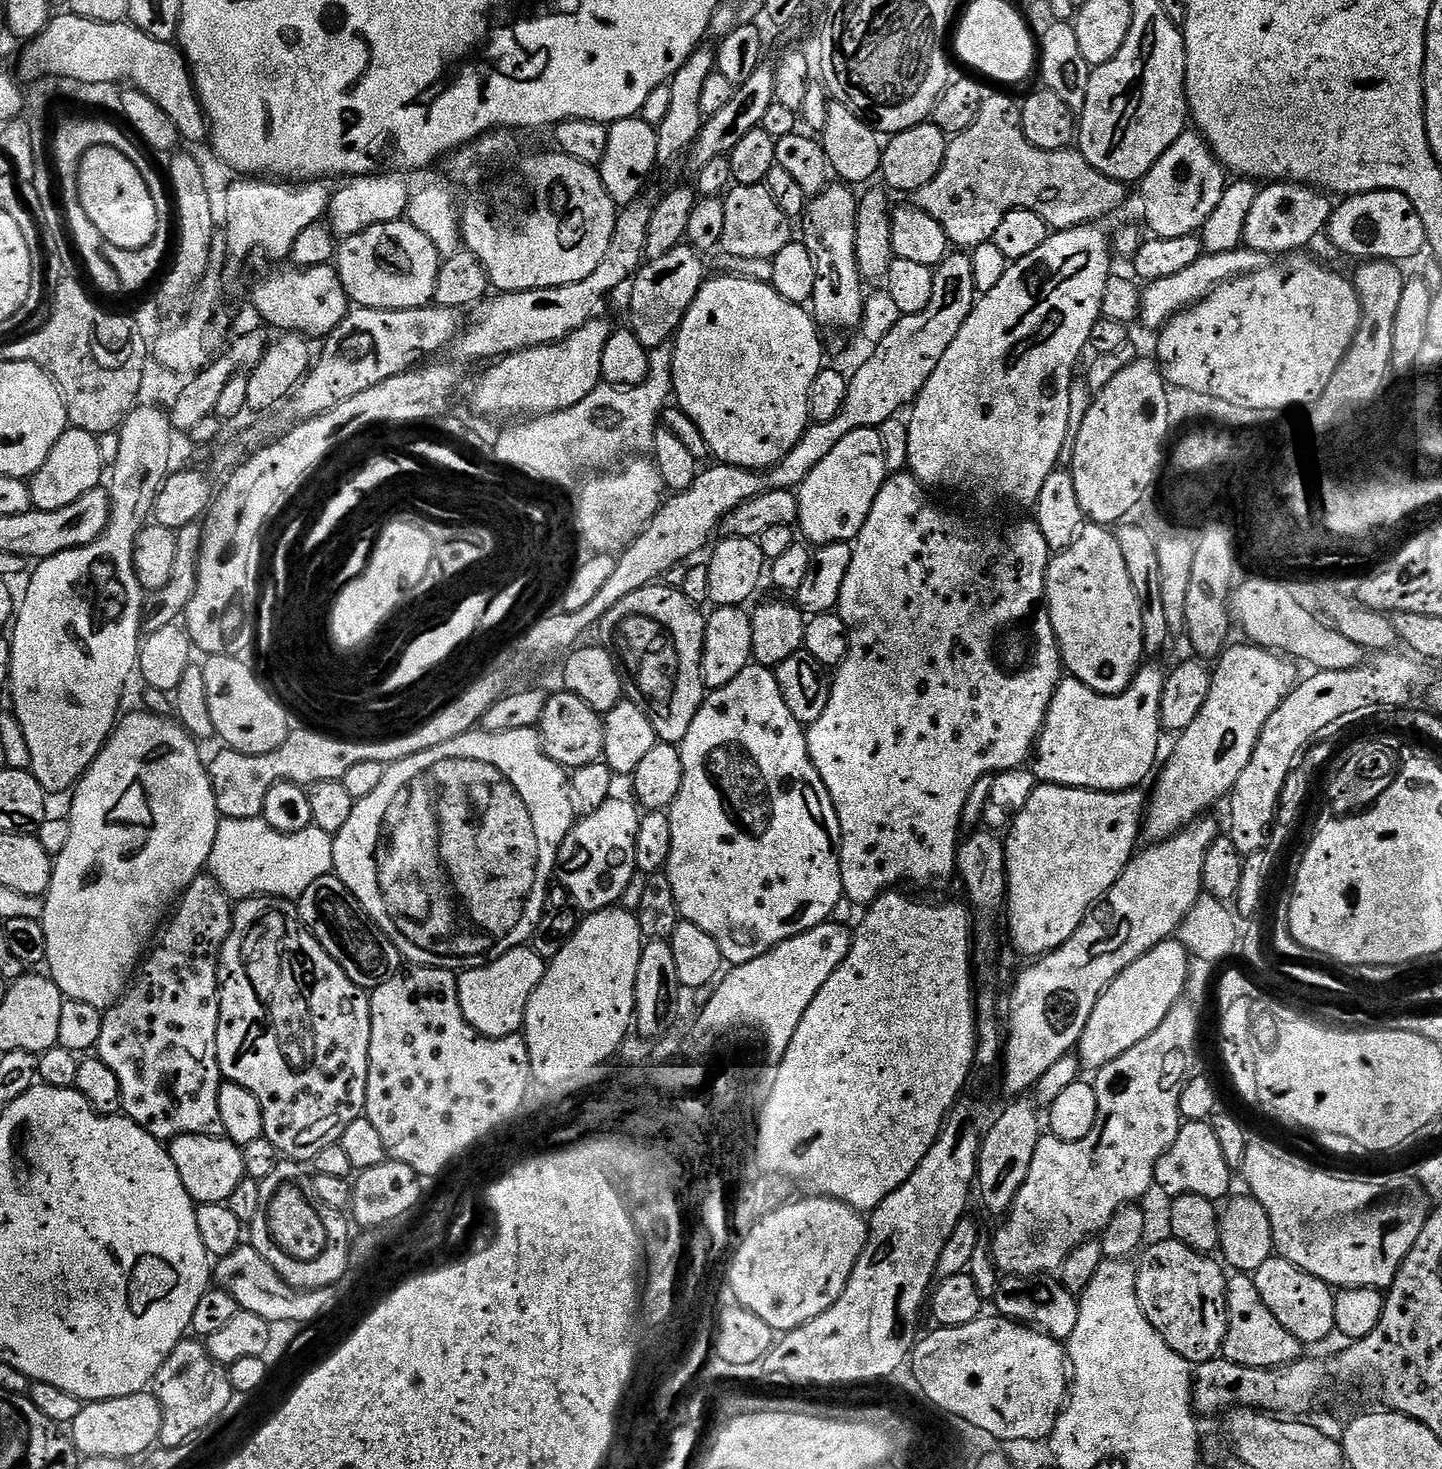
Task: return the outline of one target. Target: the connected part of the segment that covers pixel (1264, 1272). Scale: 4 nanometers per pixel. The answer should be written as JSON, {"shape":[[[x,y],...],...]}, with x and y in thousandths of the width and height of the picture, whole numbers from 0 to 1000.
{"shape":[[[883,854],[880,858],[875,859],[870,867],[870,871],[878,892],[881,892],[881,894],[883,894],[883,897],[886,897],[890,904],[902,916],[915,915],[921,909],[924,909],[926,883],[920,873],[906,867],[887,854]]]}

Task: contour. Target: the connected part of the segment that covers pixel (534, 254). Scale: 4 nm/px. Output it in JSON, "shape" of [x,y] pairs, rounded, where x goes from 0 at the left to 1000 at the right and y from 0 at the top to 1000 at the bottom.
{"shape":[[[352,88],[339,90],[334,93],[332,95],[328,95],[327,97],[323,98],[321,101],[313,104],[312,108],[310,110],[310,111],[311,110],[311,118],[327,133],[325,136],[325,140],[321,140],[320,145],[319,159],[321,168],[324,171],[328,172],[334,178],[334,181],[338,187],[339,194],[347,200],[367,199],[374,196],[391,197],[398,192],[404,192],[404,189],[409,189],[409,187],[412,187],[412,184],[415,184],[415,178],[417,178],[417,176],[420,176],[420,170],[423,168],[423,162],[426,159],[429,140],[423,135],[423,132],[420,132],[420,127],[417,127],[416,118],[411,112],[401,110],[401,108],[395,108],[393,104],[388,102],[368,103],[368,101],[363,101],[355,93],[357,92]]]}

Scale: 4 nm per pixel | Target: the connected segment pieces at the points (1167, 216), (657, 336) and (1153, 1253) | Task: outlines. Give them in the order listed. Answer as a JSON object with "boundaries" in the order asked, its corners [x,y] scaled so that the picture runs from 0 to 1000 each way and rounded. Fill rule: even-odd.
{"boundaries":[[[[822,88],[811,102],[800,110],[800,113],[793,120],[791,128],[791,136],[793,138],[793,150],[796,152],[796,155],[800,161],[802,162],[820,162],[831,159],[832,155],[839,148],[842,140],[845,140],[845,137],[847,135],[850,127],[850,115],[844,109],[843,106],[838,101],[837,96],[831,90],[829,88]]],[[[472,167],[459,173],[459,176],[449,177],[438,191],[438,220],[437,224],[442,233],[449,238],[461,236],[472,224],[476,211],[481,206],[484,197],[488,194],[490,186],[486,172],[483,170]]],[[[808,843],[798,847],[790,853],[786,860],[792,894],[806,908],[809,916],[825,929],[829,930],[844,925],[849,920],[852,905],[850,864],[845,860],[843,861],[840,854],[825,851],[825,848],[816,844]]]]}

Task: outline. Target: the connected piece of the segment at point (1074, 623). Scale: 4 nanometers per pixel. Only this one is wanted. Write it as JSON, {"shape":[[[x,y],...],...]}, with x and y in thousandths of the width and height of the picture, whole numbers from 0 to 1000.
{"shape":[[[752,356],[745,369],[727,381],[727,388],[724,390],[724,405],[740,459],[744,463],[750,463],[754,468],[764,471],[765,474],[774,474],[776,471],[780,471],[788,461],[795,445],[789,409],[786,407],[786,399],[784,399],[781,380],[778,380],[773,361],[763,357]]]}

